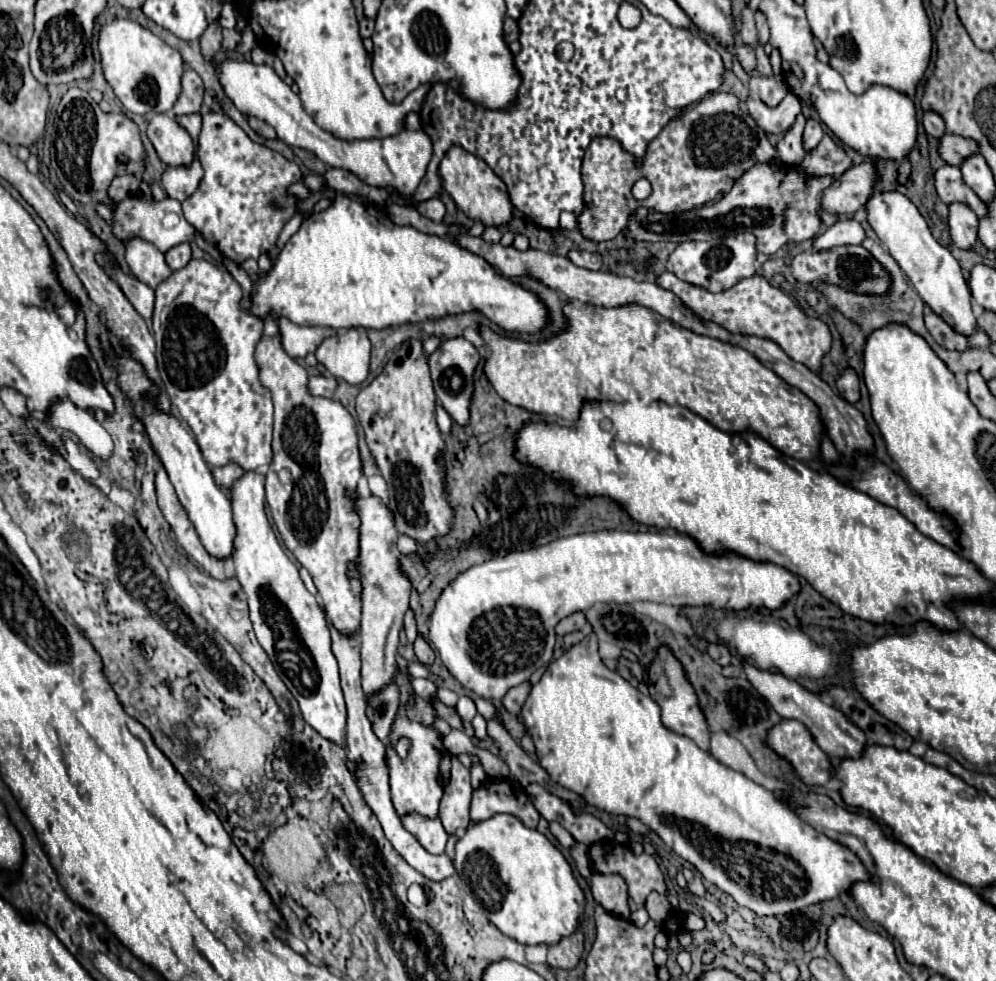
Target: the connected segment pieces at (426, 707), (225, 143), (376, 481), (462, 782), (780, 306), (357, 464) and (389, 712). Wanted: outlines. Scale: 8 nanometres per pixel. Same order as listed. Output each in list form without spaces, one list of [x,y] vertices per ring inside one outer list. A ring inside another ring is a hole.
[[[416,696],[414,704],[408,706],[408,716],[410,716],[410,718],[416,718],[416,720],[420,720],[420,722],[424,722],[424,724],[432,724],[432,722],[436,720],[434,708],[432,708],[428,702],[424,702],[420,696]]]
[[[208,112],[202,120],[198,158],[204,168],[204,178],[196,192],[182,202],[184,216],[228,260],[236,264],[248,258],[258,260],[262,252],[274,248],[284,224],[294,216],[298,200],[288,188],[302,180],[302,172],[276,150],[250,140],[226,114]]]
[[[376,472],[376,474],[366,476],[366,480],[368,480],[368,486],[370,486],[370,492],[376,494],[376,496],[380,496],[380,498],[384,498],[384,502],[388,504],[388,486],[386,486],[384,478]]]
[[[446,754],[440,760],[440,776],[444,784],[444,796],[440,802],[440,820],[448,834],[454,834],[458,828],[470,826],[470,770],[460,764],[454,754]]]
[[[670,272],[658,276],[658,284],[666,290],[672,290],[702,320],[716,322],[730,332],[752,334],[774,340],[792,360],[804,362],[810,370],[820,372],[820,360],[830,350],[830,340],[832,340],[828,326],[818,318],[806,316],[790,296],[786,296],[780,288],[770,286],[760,274],[744,278],[724,292],[710,292],[706,288],[688,284]]]
[[[274,316],[264,318],[264,334],[256,346],[254,358],[260,368],[260,382],[270,390],[274,402],[274,434],[272,434],[274,458],[266,472],[266,502],[270,506],[272,520],[276,522],[276,528],[286,548],[310,572],[330,624],[340,634],[354,636],[360,630],[360,590],[358,590],[358,580],[352,576],[352,564],[358,554],[358,526],[356,526],[356,514],[352,514],[352,498],[348,498],[348,490],[356,490],[356,484],[362,478],[362,460],[358,452],[354,418],[340,402],[328,398],[316,398],[308,394],[306,388],[308,372],[294,358],[284,354],[284,348],[280,346],[278,322]],[[282,468],[288,468],[292,474],[290,486],[278,480],[278,472]]]
[[[392,682],[380,694],[366,700],[368,718],[376,730],[376,736],[382,742],[388,742],[388,730],[398,710],[398,686]]]

